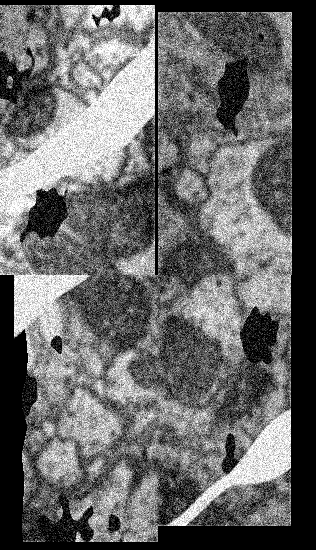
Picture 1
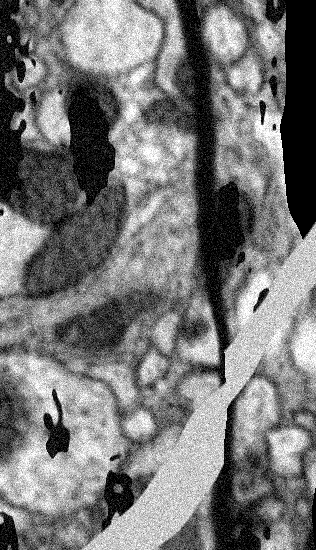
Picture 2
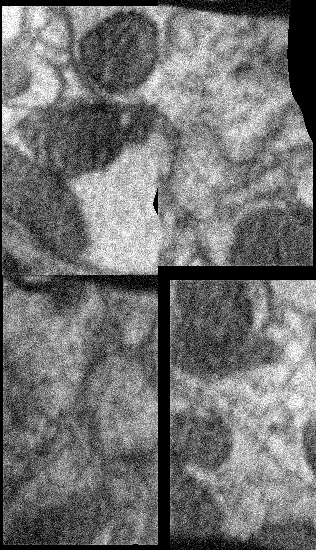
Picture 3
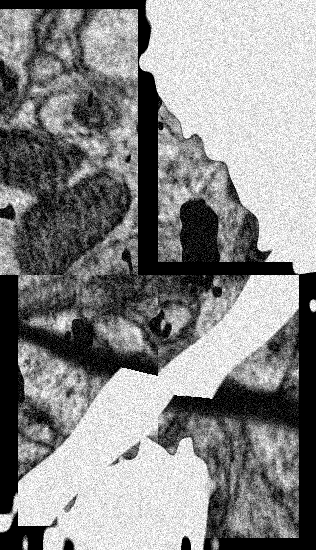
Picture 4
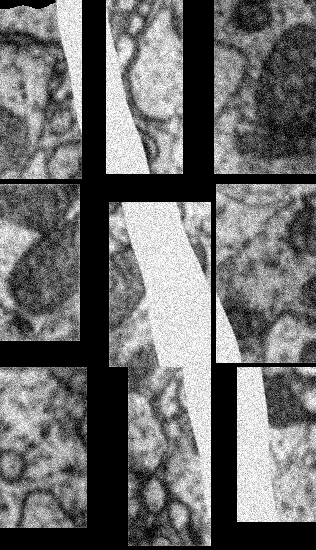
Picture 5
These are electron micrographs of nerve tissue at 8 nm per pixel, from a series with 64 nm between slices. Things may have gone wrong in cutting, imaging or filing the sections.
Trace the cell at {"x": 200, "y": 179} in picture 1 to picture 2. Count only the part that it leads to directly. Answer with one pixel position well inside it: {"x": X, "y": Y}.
{"x": 141, "y": 426}

